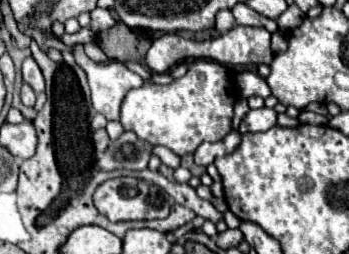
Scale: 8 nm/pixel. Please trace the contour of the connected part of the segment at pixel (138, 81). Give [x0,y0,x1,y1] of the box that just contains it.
[73,46,143,120]

